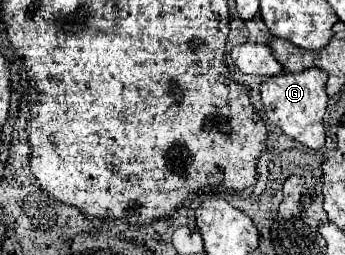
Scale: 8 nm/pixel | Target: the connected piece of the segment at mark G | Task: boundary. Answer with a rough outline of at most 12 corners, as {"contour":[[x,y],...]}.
{"contour":[[320,67],[268,77],[270,123],[310,149],[324,147],[328,105]]}

